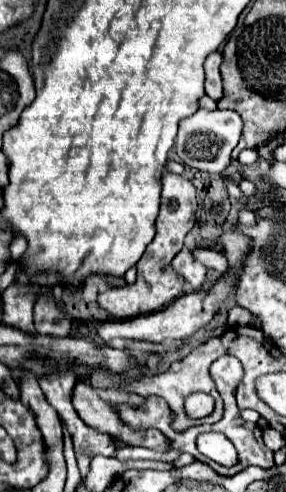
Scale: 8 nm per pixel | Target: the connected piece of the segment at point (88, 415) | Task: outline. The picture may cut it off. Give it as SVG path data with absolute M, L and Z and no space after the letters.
M77 381L75 387L73 387L73 399L71 399L71 401L73 401L73 407L75 407L77 415L79 415L89 427L95 427L95 429L99 429L99 431L107 431L113 439L119 439L119 441L123 441L125 445L131 445L131 447L139 445L139 447L149 447L149 449L155 449L155 451L167 451L167 439L163 437L161 431L155 431L155 429L133 431L131 427L123 425L123 423L119 421L119 417L115 415L115 411L113 411L113 405L117 405L117 403L139 405L139 403L143 403L143 397L139 397L139 395L129 395L129 393L119 391L119 389L95 389L95 387L91 387L89 383L85 383L85 381Z

